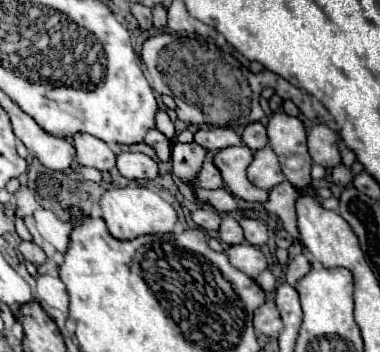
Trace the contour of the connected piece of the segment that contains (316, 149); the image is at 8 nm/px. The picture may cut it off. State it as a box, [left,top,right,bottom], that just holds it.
[308,124,340,168]

